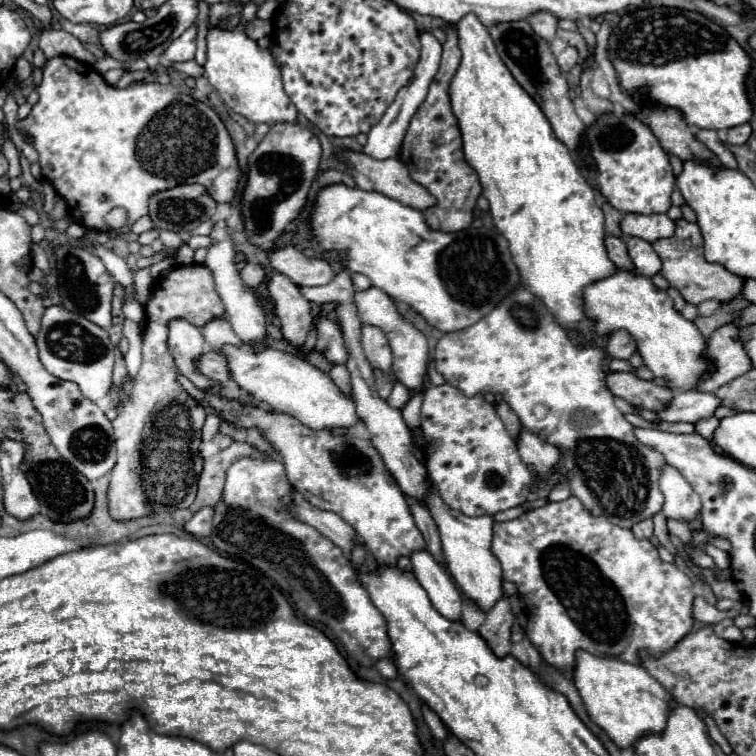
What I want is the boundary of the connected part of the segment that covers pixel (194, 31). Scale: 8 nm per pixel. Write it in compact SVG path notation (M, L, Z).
M192 25L176 41L172 41L172 45L160 55L162 67L170 67L172 63L178 61L192 61L196 53L196 35L198 35L198 27Z

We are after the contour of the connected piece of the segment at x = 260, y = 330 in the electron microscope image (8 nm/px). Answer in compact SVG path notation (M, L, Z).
M216 221L210 237L214 237L216 243L208 249L206 265L214 273L216 291L218 291L218 295L220 295L224 307L226 307L226 317L228 317L234 333L246 345L250 345L254 351L264 351L268 347L268 343L266 343L266 317L264 317L264 311L260 309L256 297L244 287L244 283L242 283L240 275L238 275L238 269L236 269L236 263L234 263L236 251L234 251L234 245L232 245L232 237L226 233L226 223L224 221Z

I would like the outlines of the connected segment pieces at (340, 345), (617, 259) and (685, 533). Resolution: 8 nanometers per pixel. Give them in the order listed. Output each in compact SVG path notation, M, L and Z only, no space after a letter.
M320 317L316 351L322 353L326 357L326 361L330 361L330 363L346 363L348 361L348 351L346 351L338 323L328 321L326 317Z
M606 237L606 249L608 249L608 257L614 261L614 265L618 269L634 271L634 263L632 263L632 259L628 255L628 249L626 249L622 239L618 239L618 237Z
M668 521L668 531L676 535L684 545L692 545L692 531L684 521Z

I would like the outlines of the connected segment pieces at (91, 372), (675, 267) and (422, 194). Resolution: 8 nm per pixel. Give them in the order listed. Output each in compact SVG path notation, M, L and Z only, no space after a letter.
M52 305L44 311L36 343L40 349L40 361L48 373L66 381L76 381L80 385L80 391L92 401L98 401L110 393L114 345L110 343L106 329L92 325L92 321L80 317L80 313L66 311L62 305Z
M686 219L676 221L674 237L654 241L652 247L656 249L658 257L662 259L662 271L660 271L662 277L666 277L668 283L672 287L676 287L688 303L700 305L706 299L716 299L720 303L728 303L728 301L732 301L734 297L740 295L742 285L744 285L742 277L736 277L736 275L728 273L722 265L704 261L704 255L702 255L702 233L700 233L696 223L688 223Z
M342 151L338 155L350 169L350 173L354 175L354 181L360 189L364 191L376 191L376 193L382 193L390 199L396 199L398 203L406 205L406 207L412 207L412 209L418 209L418 211L424 211L428 207L434 207L436 205L436 197L428 193L428 189L424 189L420 183L412 181L410 173L408 173L408 167L392 157L392 159L384 159L384 161L378 161L374 157L368 157L364 153L352 153L352 151Z

